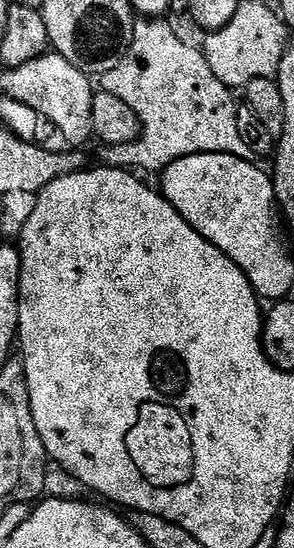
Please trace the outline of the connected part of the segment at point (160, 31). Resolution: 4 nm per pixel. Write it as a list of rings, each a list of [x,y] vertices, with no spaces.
[[[140,20],[134,28],[134,36],[126,56],[118,60],[114,68],[110,68],[102,76],[102,89],[118,96],[118,100],[126,100],[140,121],[140,137],[125,146],[110,146],[103,152],[109,167],[131,168],[133,171],[156,170],[162,172],[174,160],[182,160],[182,156],[195,154],[233,154],[239,158],[251,159],[250,148],[238,132],[238,98],[233,91],[210,68],[204,58],[204,51],[199,45],[191,46],[176,35],[176,30],[168,20]]]

